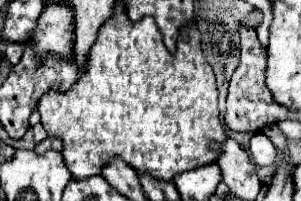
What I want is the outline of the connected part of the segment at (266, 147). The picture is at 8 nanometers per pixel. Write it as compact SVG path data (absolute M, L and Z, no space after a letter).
M256 133L252 137L252 141L250 141L250 153L252 153L252 159L258 165L274 165L274 161L276 161L276 147L262 133Z

